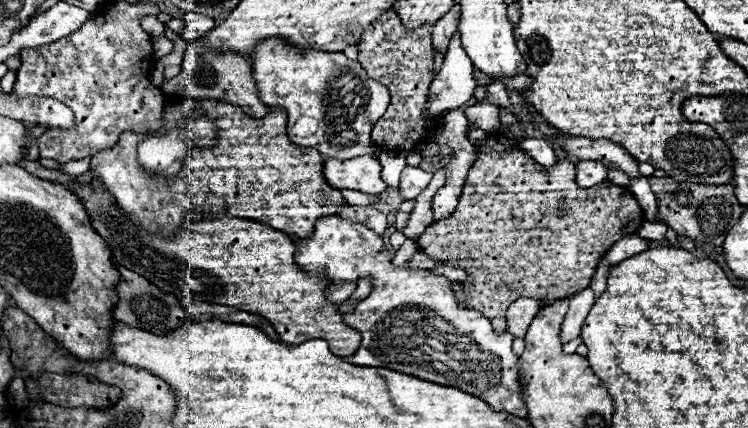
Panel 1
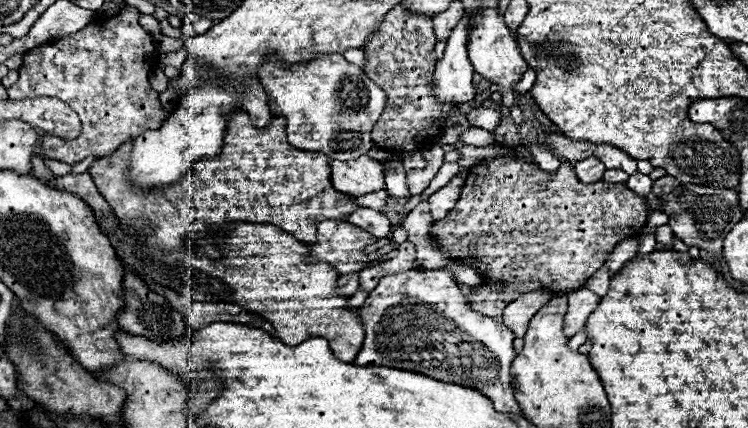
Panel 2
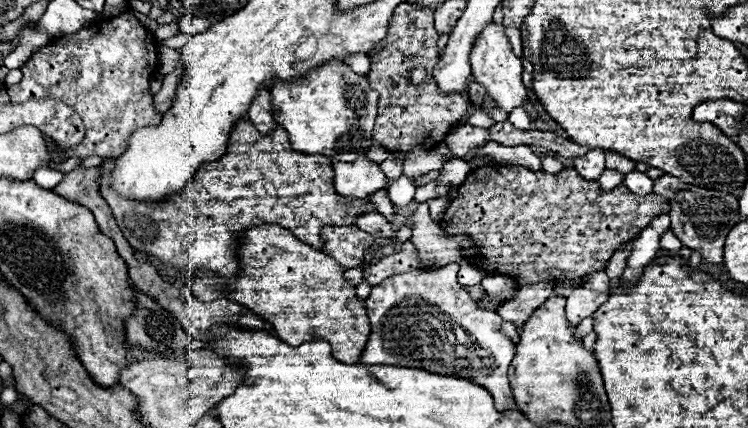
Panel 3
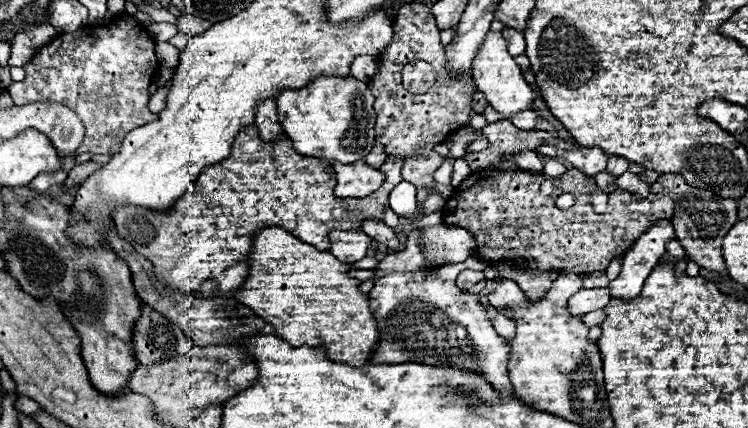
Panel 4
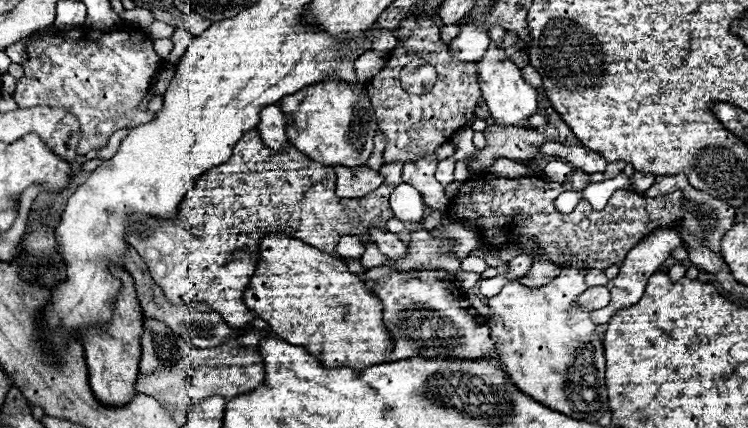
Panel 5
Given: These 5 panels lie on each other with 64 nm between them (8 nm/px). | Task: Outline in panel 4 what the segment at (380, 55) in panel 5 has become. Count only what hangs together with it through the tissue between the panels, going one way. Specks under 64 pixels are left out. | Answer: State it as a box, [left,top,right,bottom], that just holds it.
[350,56,378,80]

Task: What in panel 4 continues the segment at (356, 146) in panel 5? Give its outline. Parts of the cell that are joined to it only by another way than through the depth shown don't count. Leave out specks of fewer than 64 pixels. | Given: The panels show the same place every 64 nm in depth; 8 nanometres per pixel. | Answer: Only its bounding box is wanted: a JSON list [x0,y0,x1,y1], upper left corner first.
[276,76,376,164]

